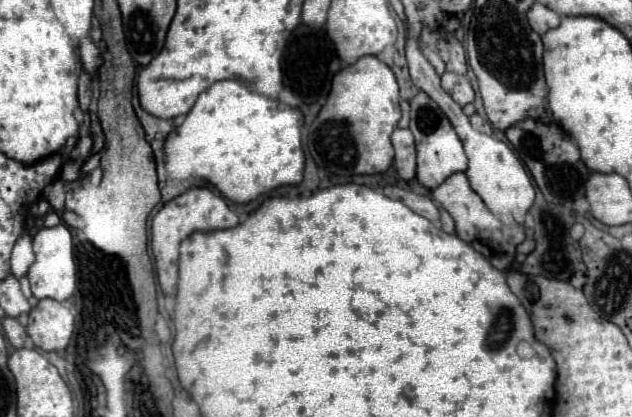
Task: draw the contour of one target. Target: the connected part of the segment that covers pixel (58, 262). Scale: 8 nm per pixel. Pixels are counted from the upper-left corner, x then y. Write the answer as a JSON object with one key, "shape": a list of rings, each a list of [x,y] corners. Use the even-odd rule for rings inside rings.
{"shape":[[[59,224],[55,228],[41,228],[33,238],[35,262],[31,264],[27,278],[35,298],[53,298],[65,302],[77,288],[77,266],[73,256],[73,234],[69,226]]]}

